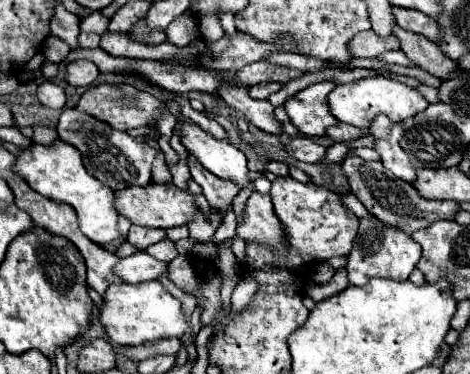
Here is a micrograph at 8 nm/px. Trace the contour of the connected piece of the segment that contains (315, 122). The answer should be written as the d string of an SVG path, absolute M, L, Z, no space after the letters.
M324 81L324 83L316 83L310 85L306 89L302 89L300 93L296 93L294 97L290 97L284 107L286 113L290 117L290 121L304 133L310 137L320 137L326 135L326 129L332 125L338 125L340 121L330 113L328 107L328 93L334 89L336 85L332 81Z

